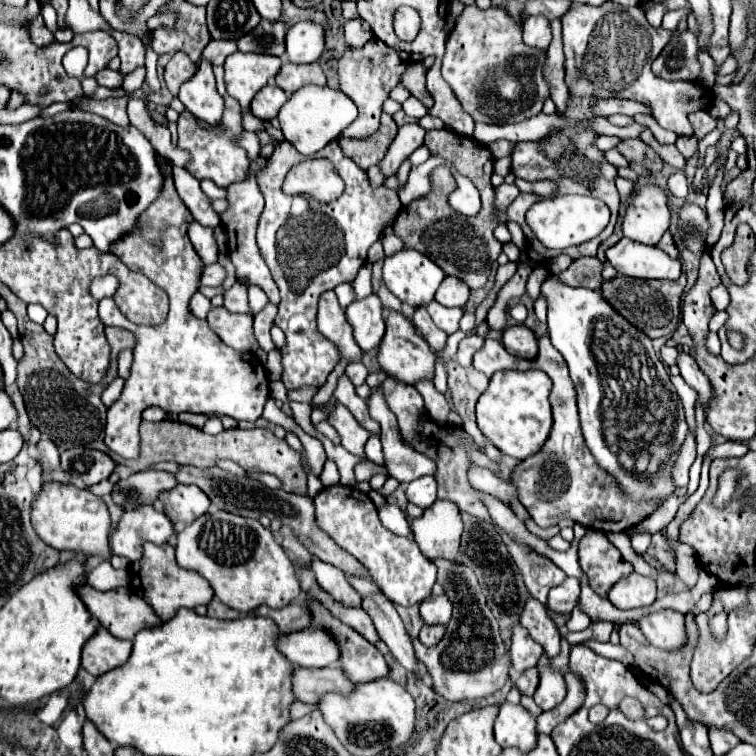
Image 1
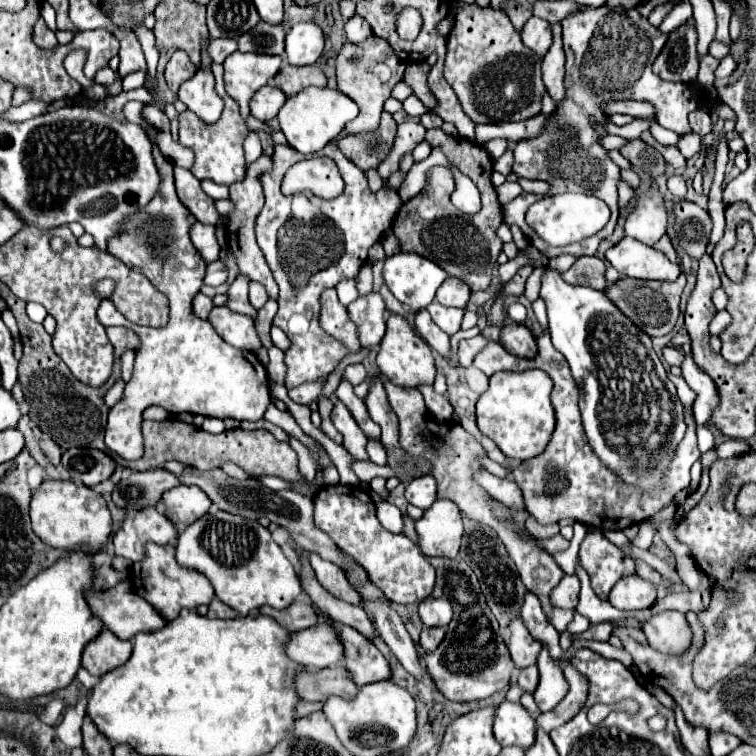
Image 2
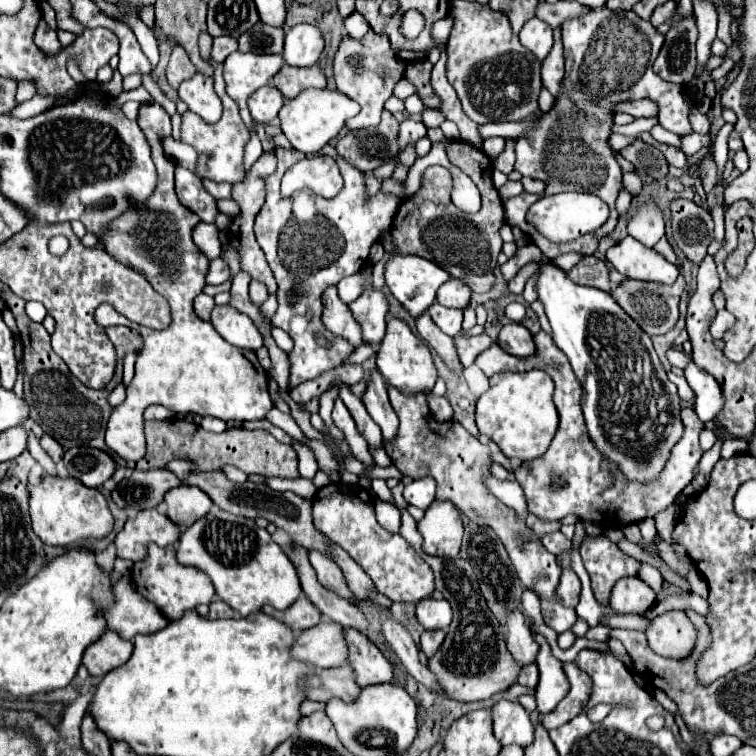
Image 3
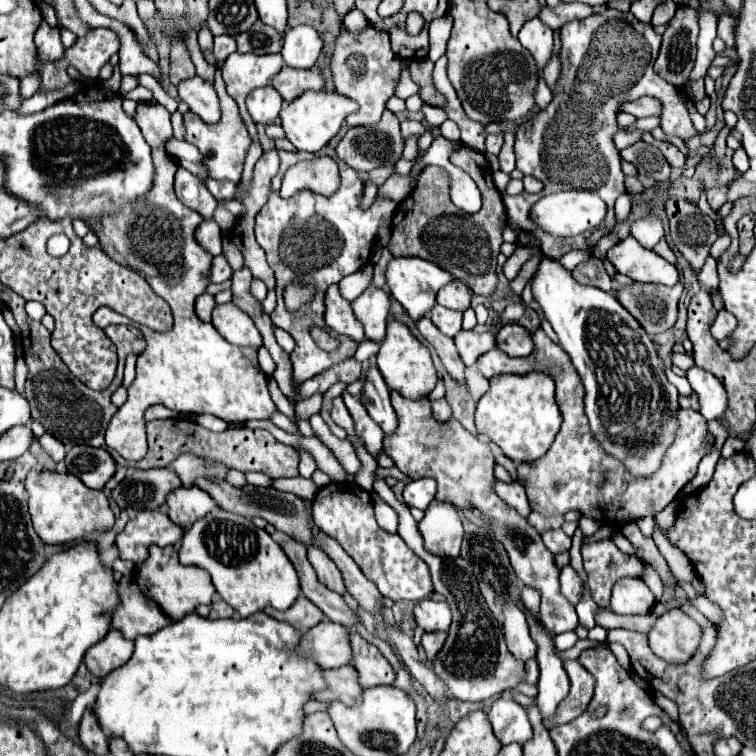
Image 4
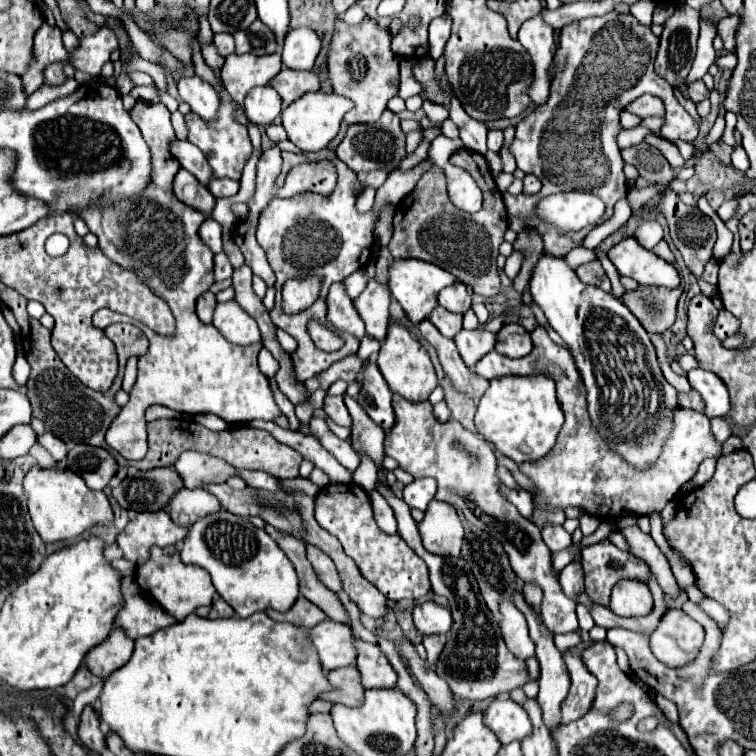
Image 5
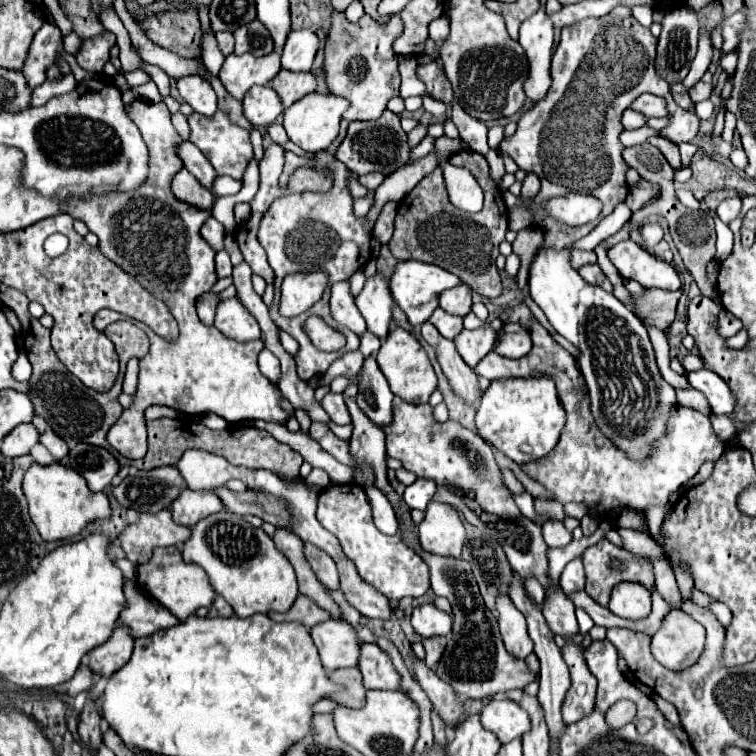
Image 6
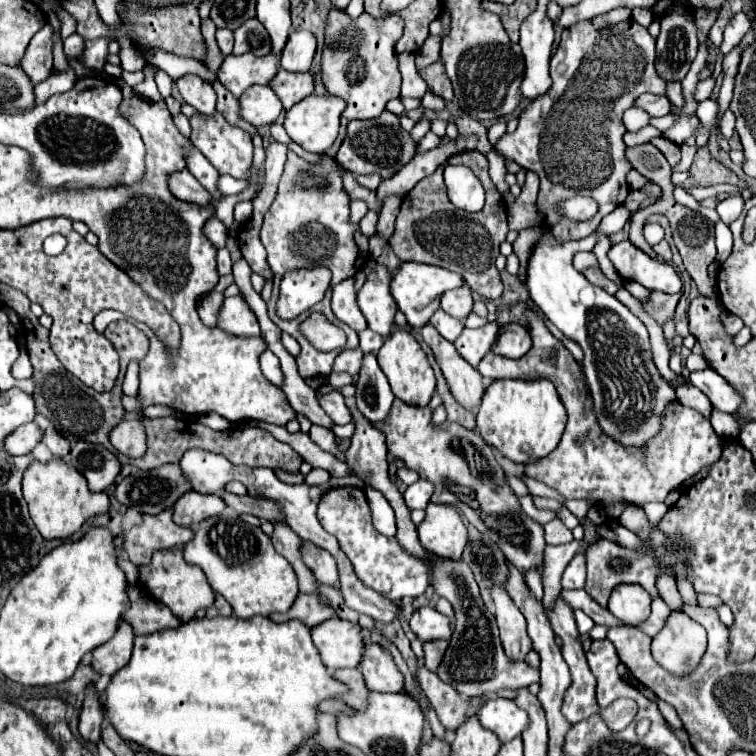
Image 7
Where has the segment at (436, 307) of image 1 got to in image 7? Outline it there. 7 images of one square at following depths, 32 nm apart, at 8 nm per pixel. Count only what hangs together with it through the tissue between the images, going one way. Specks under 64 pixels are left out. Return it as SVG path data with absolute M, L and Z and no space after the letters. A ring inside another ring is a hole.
M438 310L438 312L430 318L430 324L438 330L438 334L440 334L440 336L444 336L444 338L446 338L446 340L450 340L450 342L454 342L454 340L460 336L460 332L464 330L462 320L452 318L452 316L444 314L442 310Z

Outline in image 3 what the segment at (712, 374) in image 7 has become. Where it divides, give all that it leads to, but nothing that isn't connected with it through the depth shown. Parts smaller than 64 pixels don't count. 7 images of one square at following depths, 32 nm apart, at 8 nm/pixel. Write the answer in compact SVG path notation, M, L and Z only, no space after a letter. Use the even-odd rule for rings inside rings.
M690 362L684 370L684 376L690 384L690 388L696 394L696 414L700 416L702 422L714 420L720 412L720 408L724 406L724 396L720 390L720 384L716 382L716 378L708 372L704 372L702 368L698 368L694 362Z

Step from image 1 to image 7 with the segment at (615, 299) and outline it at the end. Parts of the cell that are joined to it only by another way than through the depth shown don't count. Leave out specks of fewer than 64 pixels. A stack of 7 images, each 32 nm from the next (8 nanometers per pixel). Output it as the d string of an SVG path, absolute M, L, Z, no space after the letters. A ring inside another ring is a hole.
M652 292L652 298L650 298L650 302L644 302L644 308L662 326L668 318L674 316L674 310L676 310L678 300L680 300L680 294Z

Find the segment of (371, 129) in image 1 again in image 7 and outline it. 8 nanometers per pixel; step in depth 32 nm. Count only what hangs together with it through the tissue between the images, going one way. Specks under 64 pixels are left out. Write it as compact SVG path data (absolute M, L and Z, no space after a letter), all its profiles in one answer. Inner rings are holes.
M344 10L328 12L326 40L322 50L322 82L332 96L346 100L344 118L370 120L382 114L386 102L400 96L400 72L394 44L402 36L404 20L398 14L374 18L362 12L352 20Z

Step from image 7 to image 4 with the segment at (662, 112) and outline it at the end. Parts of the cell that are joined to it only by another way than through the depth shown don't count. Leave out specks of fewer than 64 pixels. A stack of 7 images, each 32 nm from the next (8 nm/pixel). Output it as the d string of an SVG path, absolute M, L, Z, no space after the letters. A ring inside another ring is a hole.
M642 96L634 102L626 102L620 106L622 112L628 112L628 114L634 114L638 118L644 118L644 116L660 116L660 102L652 96Z

